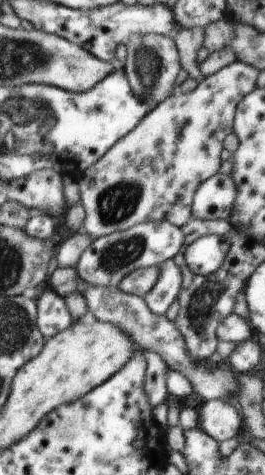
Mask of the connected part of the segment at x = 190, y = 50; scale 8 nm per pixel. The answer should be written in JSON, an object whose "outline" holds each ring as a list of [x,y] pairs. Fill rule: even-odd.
{"outline":[[[195,27],[178,30],[173,35],[173,40],[180,54],[180,63],[184,70],[187,70],[189,77],[197,82],[203,80],[197,60],[198,51],[203,47],[205,40],[205,28]]]}

